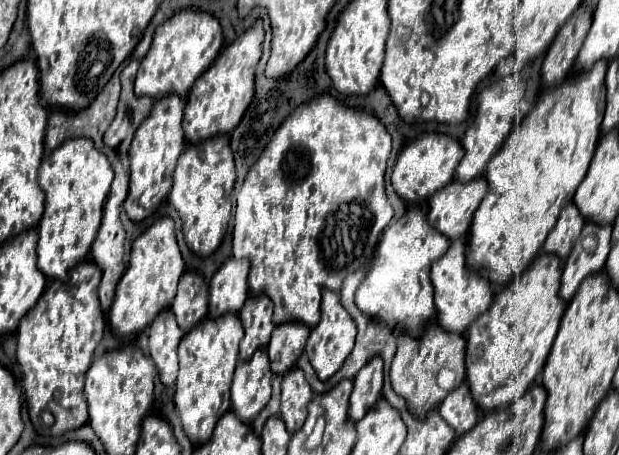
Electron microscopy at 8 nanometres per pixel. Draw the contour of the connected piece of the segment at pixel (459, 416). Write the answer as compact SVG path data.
M466 382L444 398L444 402L438 406L438 412L456 430L456 436L466 434L478 422L478 408Z

